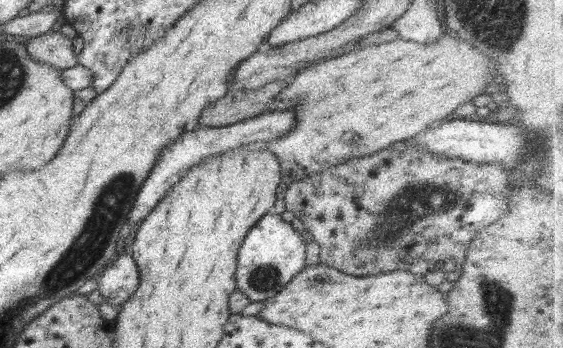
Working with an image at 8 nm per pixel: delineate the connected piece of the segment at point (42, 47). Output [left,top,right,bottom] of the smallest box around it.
[27,31,77,70]

